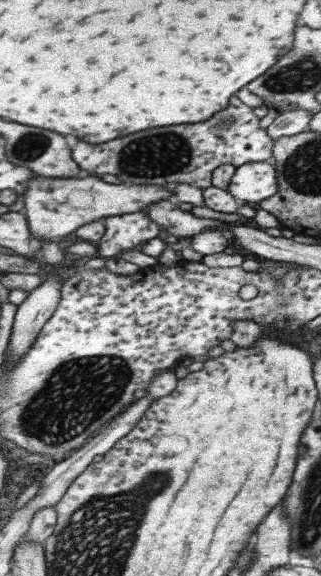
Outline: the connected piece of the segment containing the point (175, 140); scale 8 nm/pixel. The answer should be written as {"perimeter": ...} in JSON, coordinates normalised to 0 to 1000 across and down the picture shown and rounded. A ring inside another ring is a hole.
{"perimeter":[[[723,167],[704,191],[679,198],[692,198],[685,208],[654,205],[654,212],[636,208],[617,215],[480,222],[312,253],[249,247],[231,253],[231,276],[293,306],[352,302],[399,321],[576,318],[623,330],[654,325],[654,306],[664,306],[654,299],[692,285],[738,290],[751,285],[844,278],[854,243],[829,226],[807,222],[807,207],[785,201],[779,186]],[[695,208],[717,208],[710,222],[685,222],[682,215]]]}

